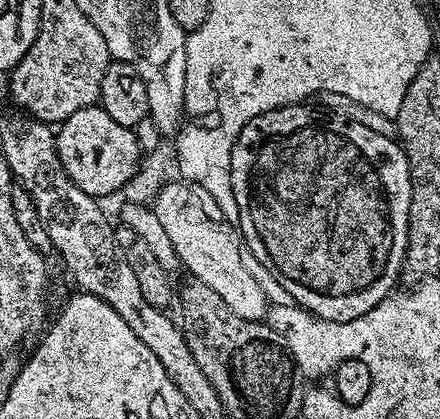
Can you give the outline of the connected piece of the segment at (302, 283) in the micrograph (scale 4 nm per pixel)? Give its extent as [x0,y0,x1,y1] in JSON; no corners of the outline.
[230,102,410,322]

